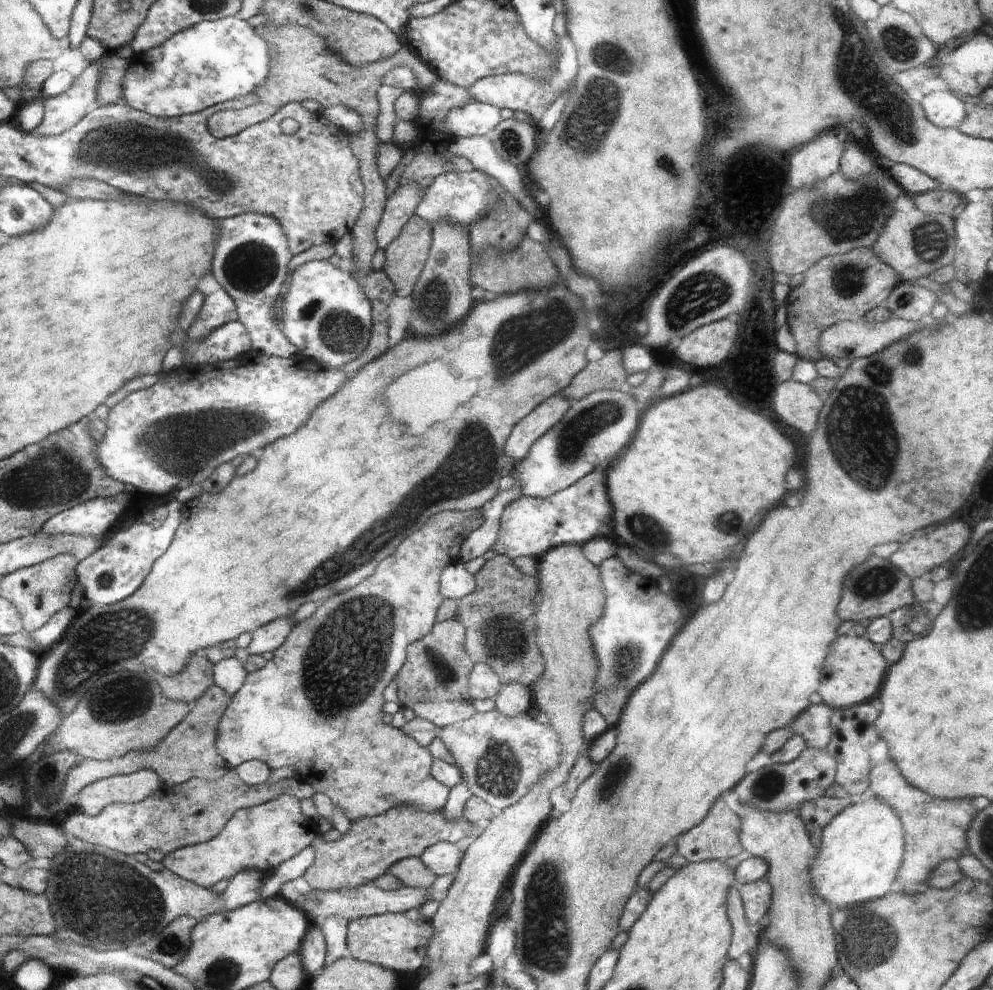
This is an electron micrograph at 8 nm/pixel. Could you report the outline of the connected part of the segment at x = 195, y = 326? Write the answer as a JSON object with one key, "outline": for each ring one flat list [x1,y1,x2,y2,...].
{"outline":[[216,290,212,292,208,298,204,297,204,304,196,320,189,326,187,330,187,338,193,343,197,343,204,337,211,335,216,329,230,321,238,321,237,308,235,302,230,295,224,290]]}

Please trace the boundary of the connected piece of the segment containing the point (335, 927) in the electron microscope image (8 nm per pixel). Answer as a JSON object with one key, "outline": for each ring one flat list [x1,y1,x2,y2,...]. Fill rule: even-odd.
{"outline":[[328,917,320,923,327,946,325,965,332,964,338,959,344,959,349,956,347,945,348,923,349,920,342,917]]}

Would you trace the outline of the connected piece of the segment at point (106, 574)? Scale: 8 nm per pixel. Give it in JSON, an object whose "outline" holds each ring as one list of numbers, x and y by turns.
{"outline":[[172,500,167,508,168,517,162,522,162,526,153,528,148,518,136,518,134,522,131,520,125,527,119,527,102,540,101,548,96,553,78,563,77,571,83,598,90,600,91,604,114,604,128,598,140,588,154,560,160,558,170,546,174,532,180,524,180,502]]}

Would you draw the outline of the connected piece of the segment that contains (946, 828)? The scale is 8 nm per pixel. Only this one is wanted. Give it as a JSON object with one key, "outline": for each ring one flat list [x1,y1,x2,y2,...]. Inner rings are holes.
{"outline":[[888,756,886,762,882,762,878,764,876,768,872,768,872,772,870,772,870,782,872,782,874,796,880,796,880,798,884,798,886,802,890,802,890,804,898,810,898,814,900,814,900,818,902,818,902,822,904,822,904,828,908,828,903,856,904,864,902,864,902,868,900,868,900,876,906,880,908,892,916,892,916,886,922,884,922,882,926,882,928,875,931,875,931,872,942,861,946,859,957,860,966,850,966,831,970,826,972,816,974,816,974,800,972,800,972,798,962,798,962,800,940,800,940,798,932,798,930,794,918,790,916,786,910,786,910,784,902,778,902,774,900,774,900,770,898,770,898,766,896,766,896,762,894,762,892,756]]}

